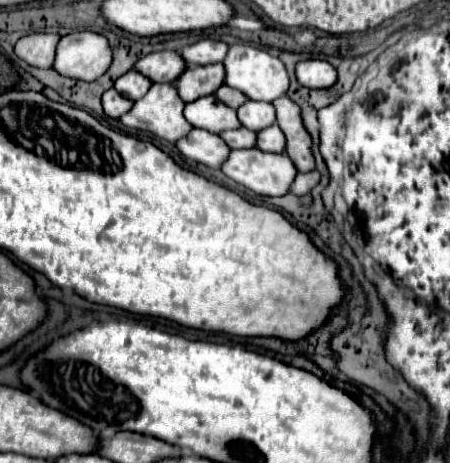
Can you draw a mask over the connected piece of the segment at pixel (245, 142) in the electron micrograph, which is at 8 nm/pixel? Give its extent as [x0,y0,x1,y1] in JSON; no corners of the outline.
[219,127,257,149]

